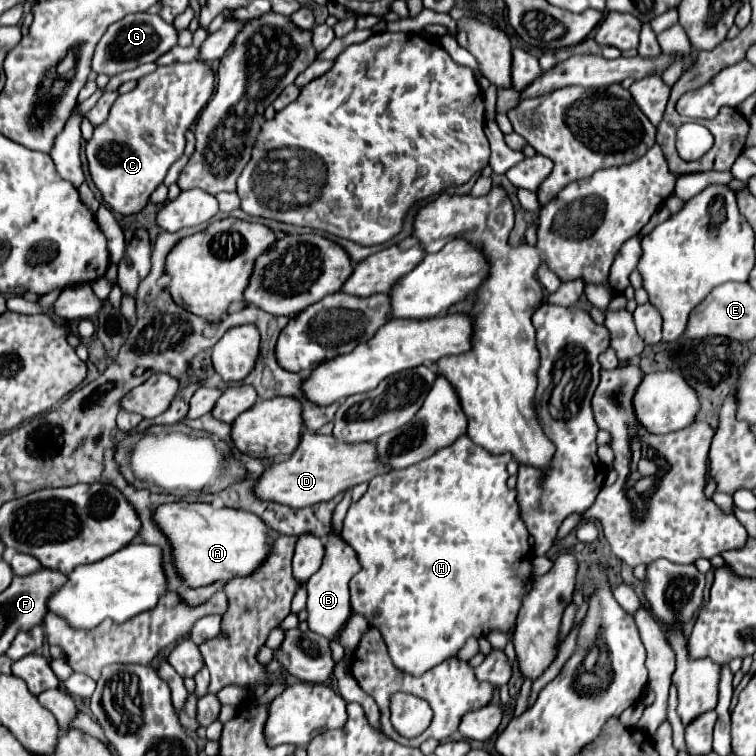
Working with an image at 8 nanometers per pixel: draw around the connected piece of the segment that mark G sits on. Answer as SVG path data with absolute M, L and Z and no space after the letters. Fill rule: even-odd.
M146 12L144 14L128 14L122 20L114 22L106 30L106 34L100 38L100 42L96 44L90 68L96 74L116 76L124 70L132 70L140 64L156 62L156 58L166 54L166 50L170 50L172 46L176 46L176 28L172 24L164 22L156 14L146 14Z

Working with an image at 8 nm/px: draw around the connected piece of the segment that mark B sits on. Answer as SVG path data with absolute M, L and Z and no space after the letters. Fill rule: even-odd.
M330 534L326 538L326 556L324 562L320 566L320 570L308 580L306 588L308 588L308 626L312 632L334 640L340 632L340 628L344 626L344 622L348 620L348 616L352 614L352 604L350 604L350 590L348 590L348 582L352 578L352 574L356 574L356 570L360 570L356 552L346 546L346 542L342 542L342 538Z

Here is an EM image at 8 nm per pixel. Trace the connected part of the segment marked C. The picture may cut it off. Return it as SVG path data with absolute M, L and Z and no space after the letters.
M188 62L188 64L170 64L170 66L158 66L152 74L142 76L138 80L138 86L122 94L114 106L110 108L110 116L94 128L94 136L86 142L86 158L88 158L88 170L96 184L96 188L102 192L104 202L110 206L116 214L138 214L146 204L150 194L164 182L164 176L172 162L176 162L184 154L184 134L198 118L200 110L206 106L210 96L214 94L214 74L208 64L204 62Z

